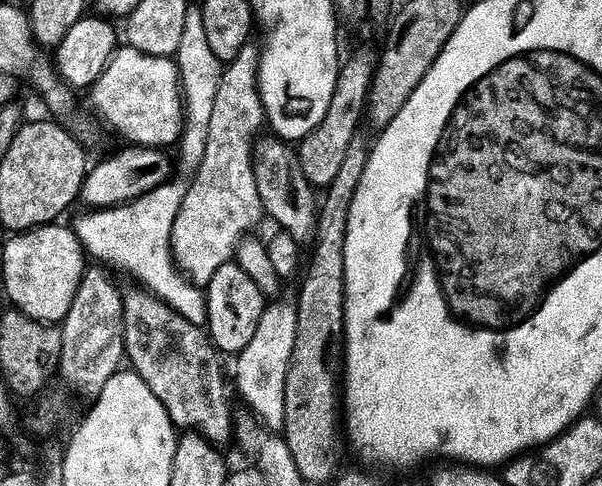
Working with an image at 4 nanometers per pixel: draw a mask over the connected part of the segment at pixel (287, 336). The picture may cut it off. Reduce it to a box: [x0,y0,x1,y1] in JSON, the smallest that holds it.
[235,296,299,432]

